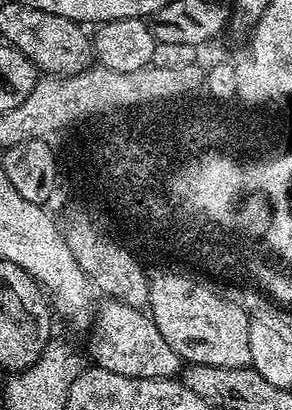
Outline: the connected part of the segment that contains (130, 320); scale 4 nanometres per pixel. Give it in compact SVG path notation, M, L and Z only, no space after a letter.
M111 299L103 303L105 305L98 309L96 331L92 335L92 357L96 360L93 362L99 368L134 379L172 379L181 372L180 356L176 354L174 347L170 347L170 343L166 343L166 339L162 339L162 331L158 331L144 309L135 309Z

